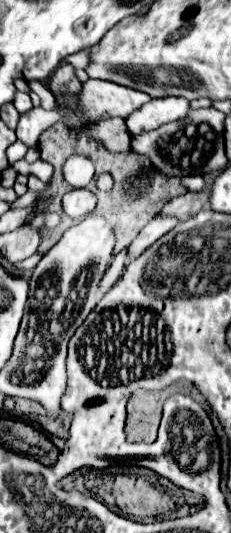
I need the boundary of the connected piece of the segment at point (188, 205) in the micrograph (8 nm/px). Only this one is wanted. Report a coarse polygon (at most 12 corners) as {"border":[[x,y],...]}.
{"border":[[188,191],[172,199],[160,215],[180,221],[200,213],[210,193]]}

